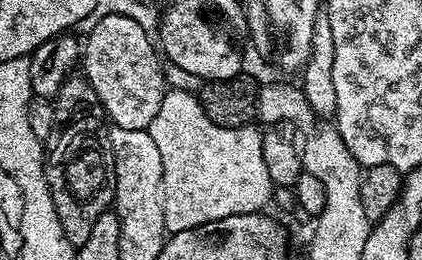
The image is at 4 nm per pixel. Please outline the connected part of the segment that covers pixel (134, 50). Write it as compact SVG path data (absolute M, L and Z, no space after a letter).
M106 16L98 21L97 26L85 34L81 46L82 73L97 92L104 115L121 128L148 129L161 108L165 93L162 65L156 43L145 34L137 20L127 16Z

